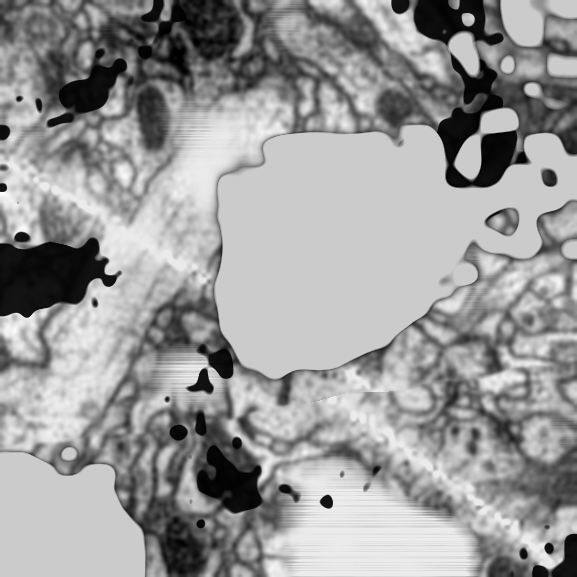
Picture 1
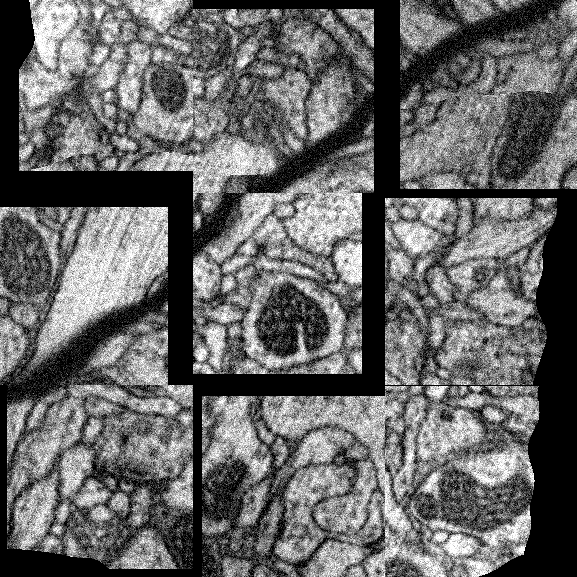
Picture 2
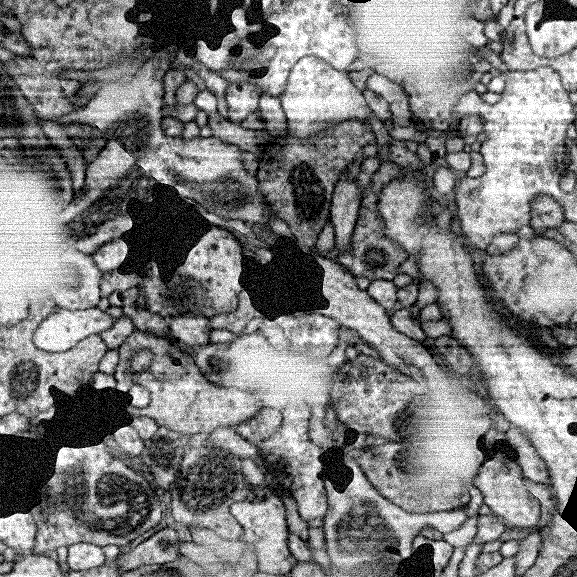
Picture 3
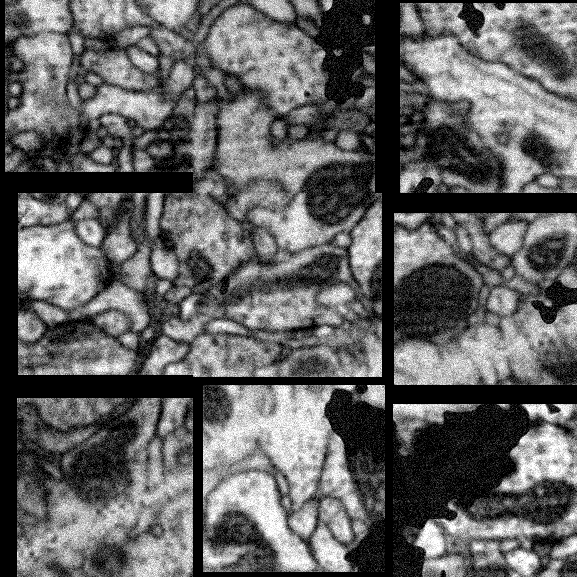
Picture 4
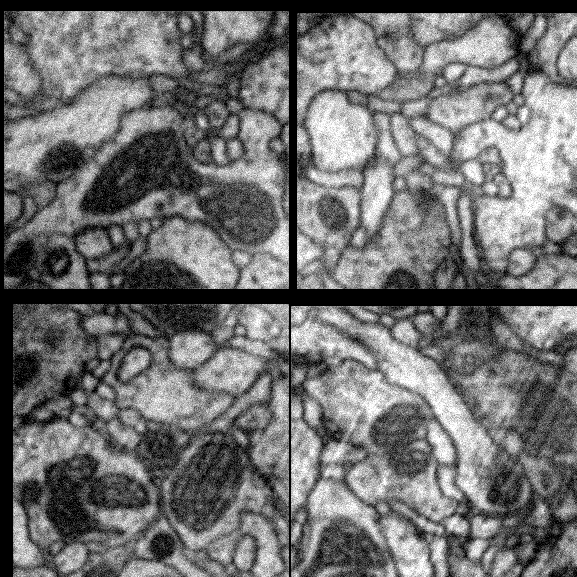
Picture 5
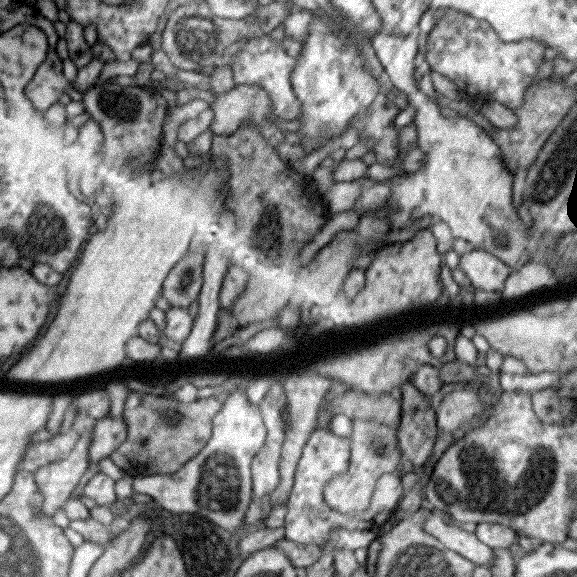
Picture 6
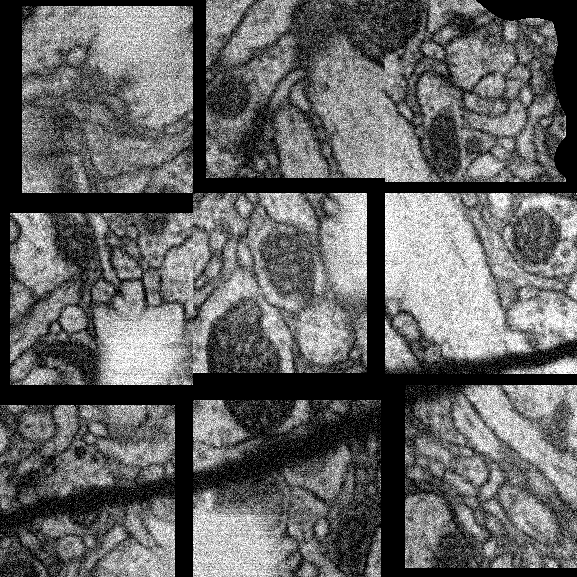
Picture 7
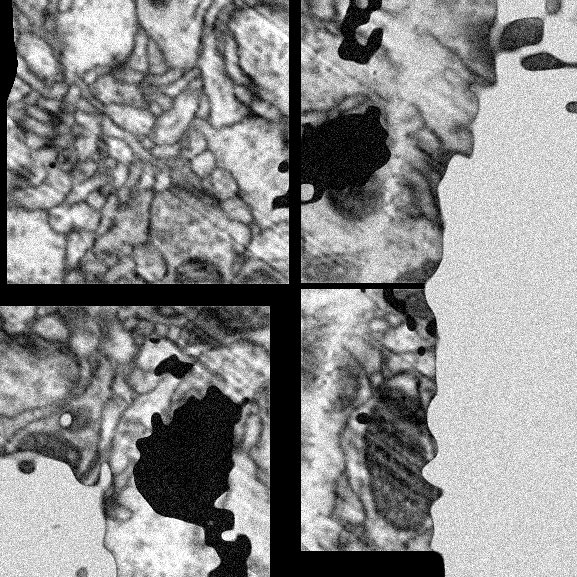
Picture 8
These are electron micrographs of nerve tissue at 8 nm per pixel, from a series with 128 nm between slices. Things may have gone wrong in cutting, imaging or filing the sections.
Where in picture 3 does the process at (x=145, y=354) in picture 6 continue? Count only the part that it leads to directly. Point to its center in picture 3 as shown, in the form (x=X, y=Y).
(x=430, y=313)

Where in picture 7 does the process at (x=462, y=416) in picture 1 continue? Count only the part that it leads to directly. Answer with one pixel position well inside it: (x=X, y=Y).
(x=241, y=351)

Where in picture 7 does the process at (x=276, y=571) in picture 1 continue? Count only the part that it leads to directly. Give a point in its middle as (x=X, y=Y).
(x=287, y=547)

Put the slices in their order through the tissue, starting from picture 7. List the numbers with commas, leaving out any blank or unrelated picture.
7, 1, 2, 6, 3, 5, 4, 8

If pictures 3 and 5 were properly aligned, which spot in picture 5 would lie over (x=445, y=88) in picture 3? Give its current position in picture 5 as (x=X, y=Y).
(x=469, y=114)

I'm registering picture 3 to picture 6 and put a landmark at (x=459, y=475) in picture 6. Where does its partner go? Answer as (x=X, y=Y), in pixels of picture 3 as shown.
(x=123, y=505)

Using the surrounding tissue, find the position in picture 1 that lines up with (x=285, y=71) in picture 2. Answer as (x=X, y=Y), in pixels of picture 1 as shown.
(x=294, y=55)

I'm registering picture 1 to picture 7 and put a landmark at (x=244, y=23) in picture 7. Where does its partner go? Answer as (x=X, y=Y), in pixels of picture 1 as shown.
(x=377, y=34)

